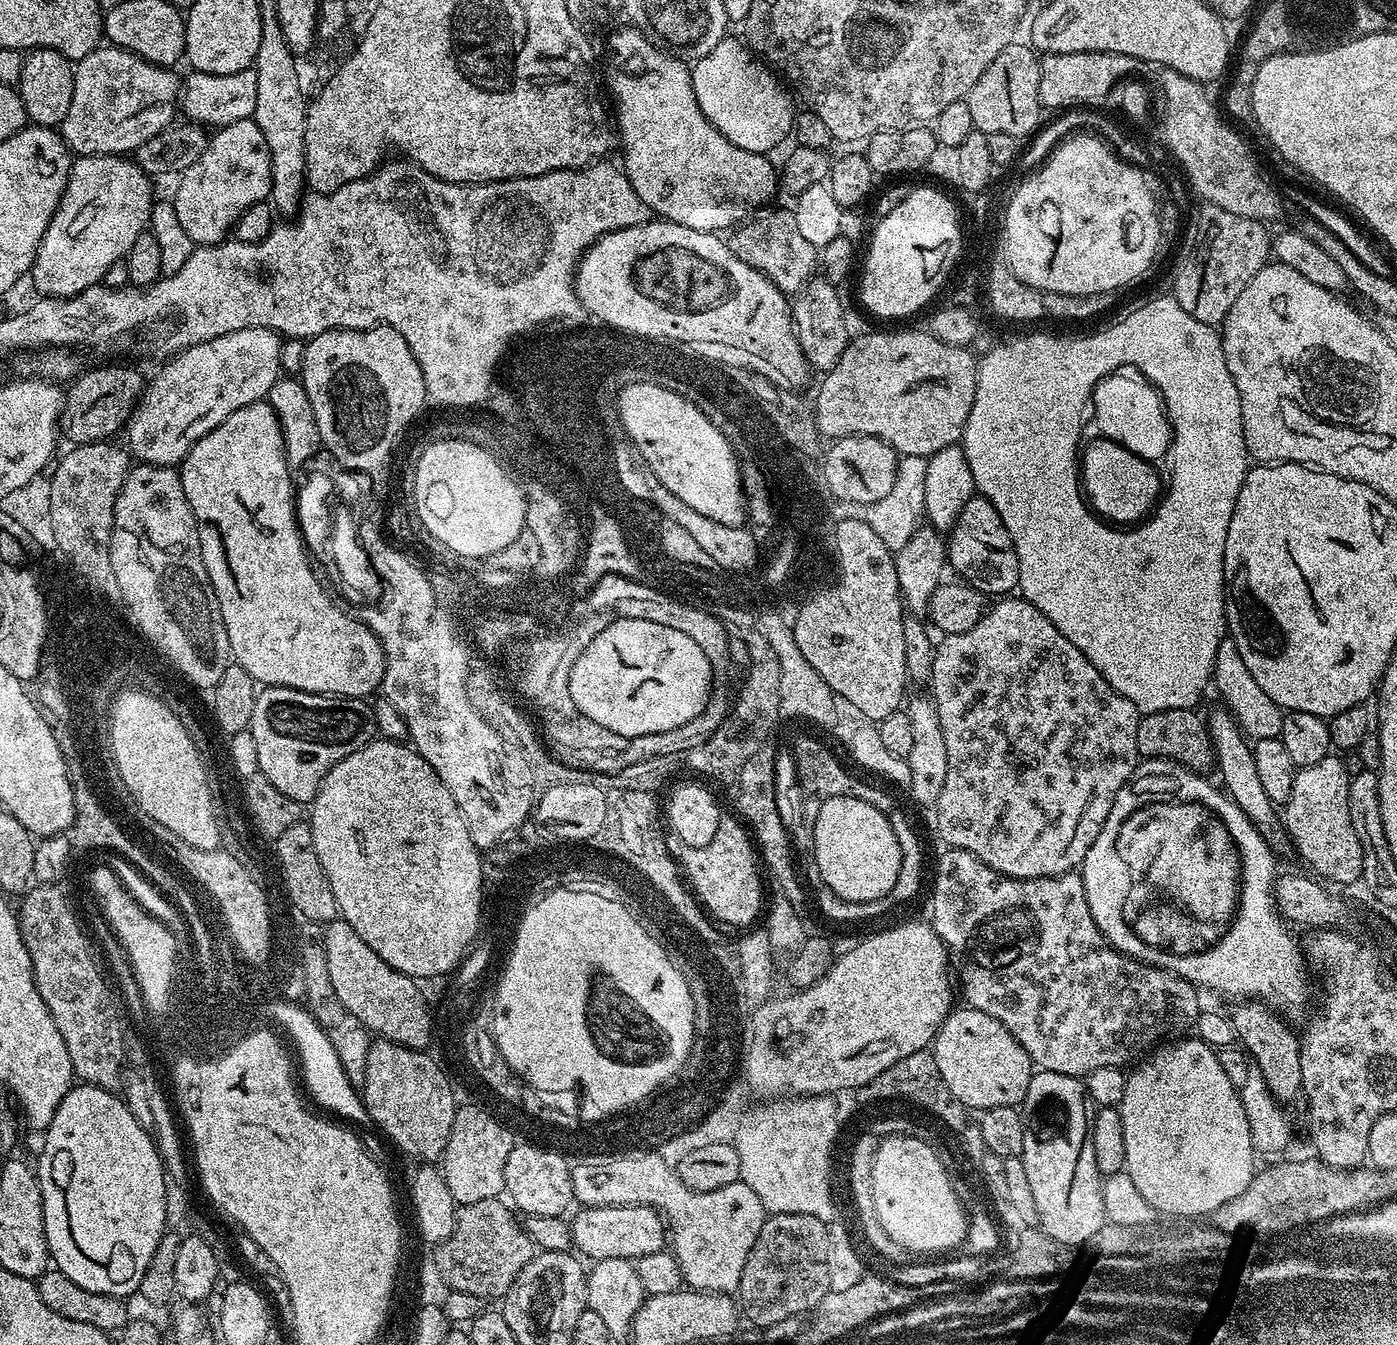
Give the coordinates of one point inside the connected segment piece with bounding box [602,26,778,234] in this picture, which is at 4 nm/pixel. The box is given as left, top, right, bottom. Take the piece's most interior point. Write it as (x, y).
(687, 172)

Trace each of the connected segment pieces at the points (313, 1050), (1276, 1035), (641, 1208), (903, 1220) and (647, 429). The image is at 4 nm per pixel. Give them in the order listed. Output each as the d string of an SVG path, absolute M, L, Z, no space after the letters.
M278 1006L275 1012L277 1018L287 1024L296 1039L300 1040L300 1050L296 1056L298 1057L299 1071L300 1068L304 1071L302 1084L306 1092L306 1087L308 1087L309 1093L307 1092L307 1095L309 1097L312 1095L325 1108L325 1110L323 1109L325 1113L352 1126L357 1126L356 1124L367 1125L369 1119L368 1111L364 1105L364 1097L350 1082L350 1078L346 1078L346 1070L342 1070L342 1062L338 1062L338 1054L334 1054L334 1046L330 1046L330 1038L326 1038L320 1021L316 1020L306 1008L302 1012L297 1012L295 1008Z
M1240 1002L1236 1009L1230 1013L1230 1021L1238 1033L1239 1043L1245 1052L1259 1068L1266 1086L1272 1091L1272 1095L1281 1102L1292 1100L1302 1092L1302 1058L1300 1057L1300 1042L1297 1033L1292 1033L1292 1028L1283 1020L1285 1017L1279 1011L1273 1010L1264 1002Z
M597 1204L581 1207L579 1211L570 1220L570 1240L575 1251L589 1261L602 1258L632 1260L665 1247L666 1225L660 1213L649 1204Z
M919 1135L914 1136L888 1136L885 1140L881 1139L876 1146L874 1154L874 1199L878 1201L880 1207L880 1220L883 1223L883 1229L886 1234L892 1239L901 1249L909 1248L912 1252L940 1252L936 1254L944 1254L947 1248L956 1248L965 1243L965 1236L968 1230L968 1216L966 1215L965 1205L960 1205L960 1200L956 1197L956 1188L952 1185L952 1180L948 1177L948 1172L944 1169L944 1164L940 1161L939 1151L935 1147L925 1148L924 1139Z
M627 384L618 393L618 413L625 434L632 441L632 447L639 452L648 471L656 475L658 482L662 482L670 494L676 495L682 502L686 502L686 506L698 510L698 514L714 522L722 522L730 527L745 523L746 499L736 449L721 434L718 424L701 411L700 406L661 385Z

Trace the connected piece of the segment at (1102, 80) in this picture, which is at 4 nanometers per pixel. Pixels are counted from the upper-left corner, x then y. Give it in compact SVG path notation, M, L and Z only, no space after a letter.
M1079 52L1078 54L1045 55L1040 61L1038 94L1045 109L1072 110L1077 106L1096 106L1102 94L1118 82L1120 72L1128 72L1138 65L1137 60L1109 52Z

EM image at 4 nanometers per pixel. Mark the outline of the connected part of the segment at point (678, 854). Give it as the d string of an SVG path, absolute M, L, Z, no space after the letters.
M721 815L718 830L706 846L701 848L680 846L675 849L674 855L677 865L691 872L692 880L712 908L712 912L722 917L722 922L729 929L744 930L757 923L755 920L760 912L760 899L764 896L763 890L760 889L762 864L758 859L758 849L749 829L735 815L732 816Z

